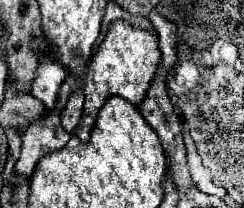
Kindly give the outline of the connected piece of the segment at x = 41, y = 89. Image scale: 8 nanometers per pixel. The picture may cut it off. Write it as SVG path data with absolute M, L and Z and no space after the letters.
M44 55L38 65L38 75L32 83L32 95L36 99L40 99L46 105L46 109L54 109L56 99L58 99L58 89L64 79L66 79L64 67L60 67L60 63L52 61L50 55Z

